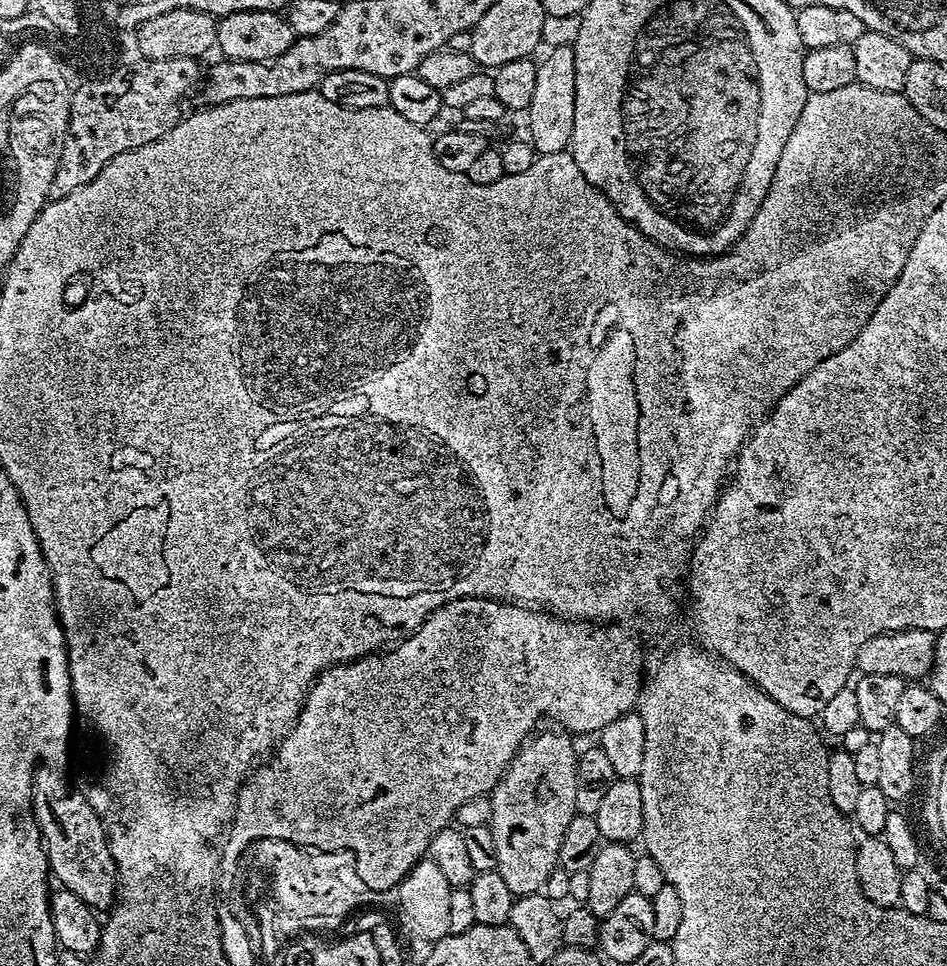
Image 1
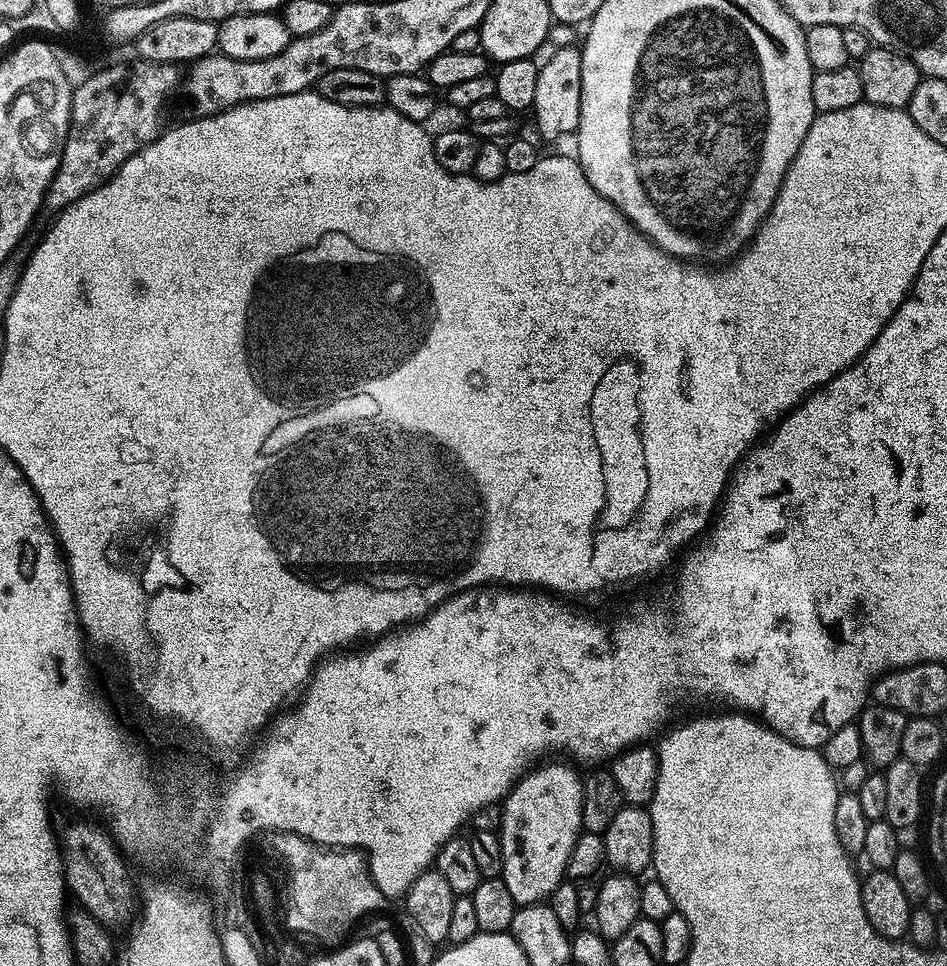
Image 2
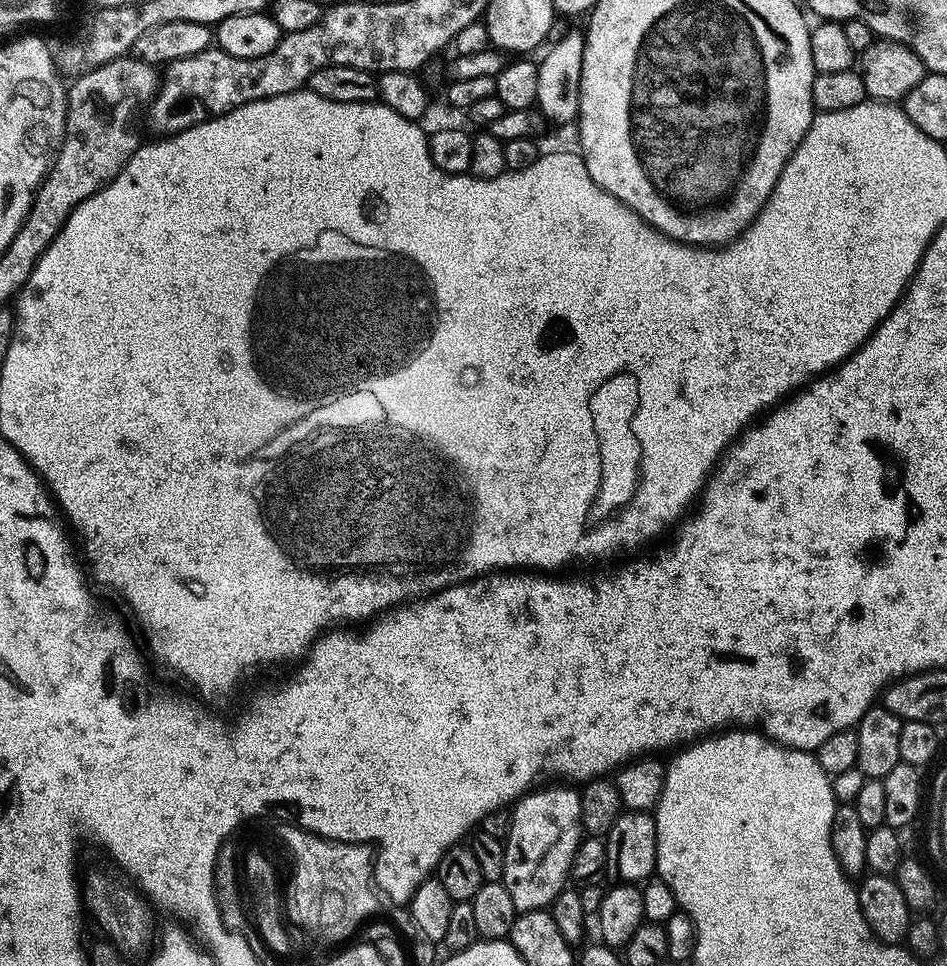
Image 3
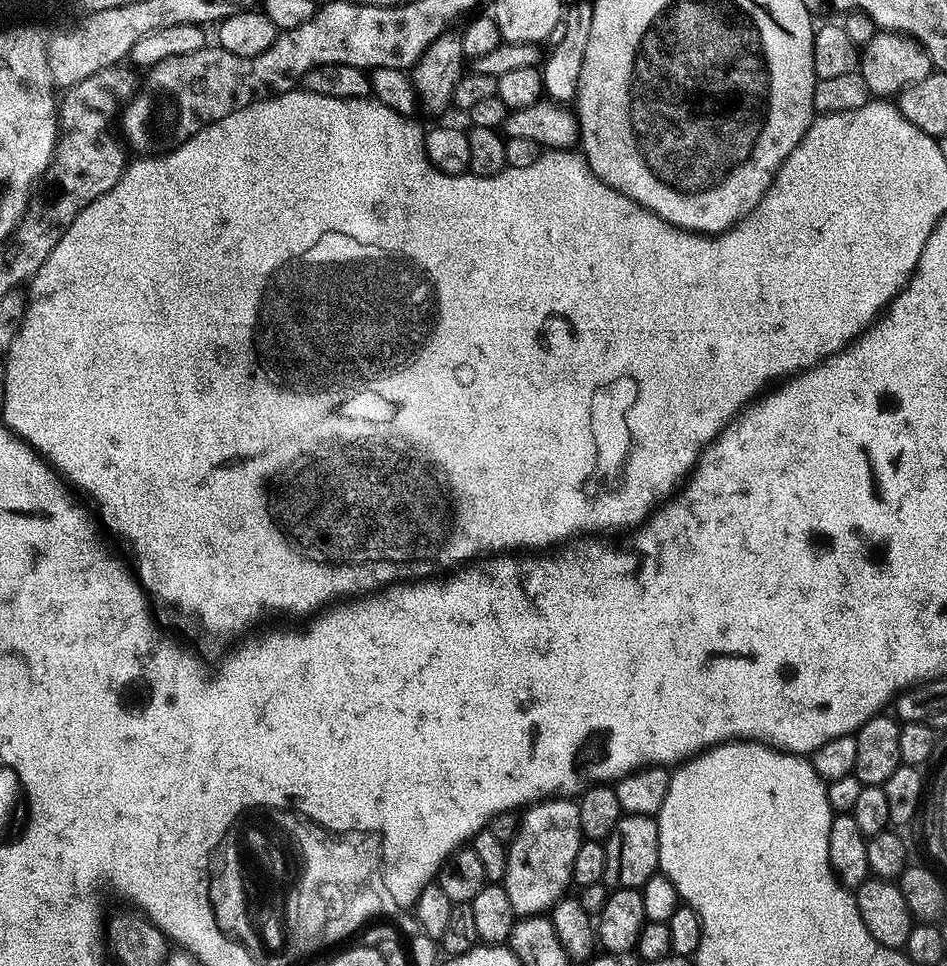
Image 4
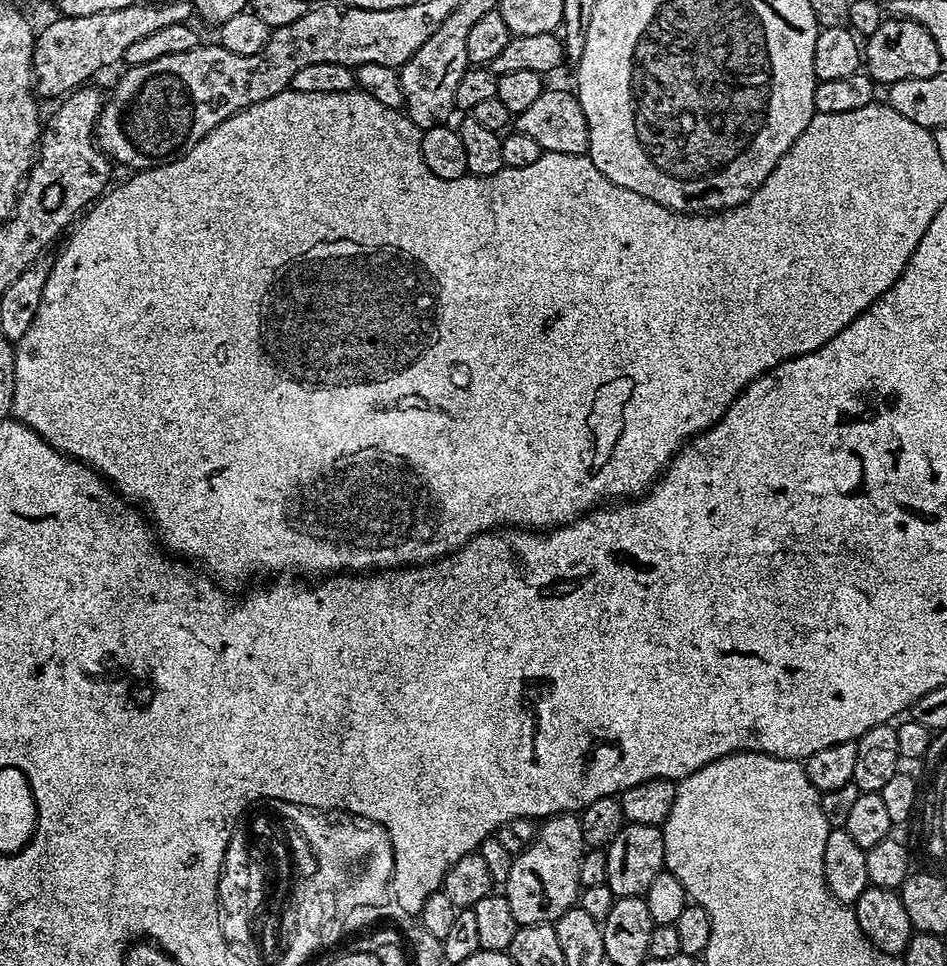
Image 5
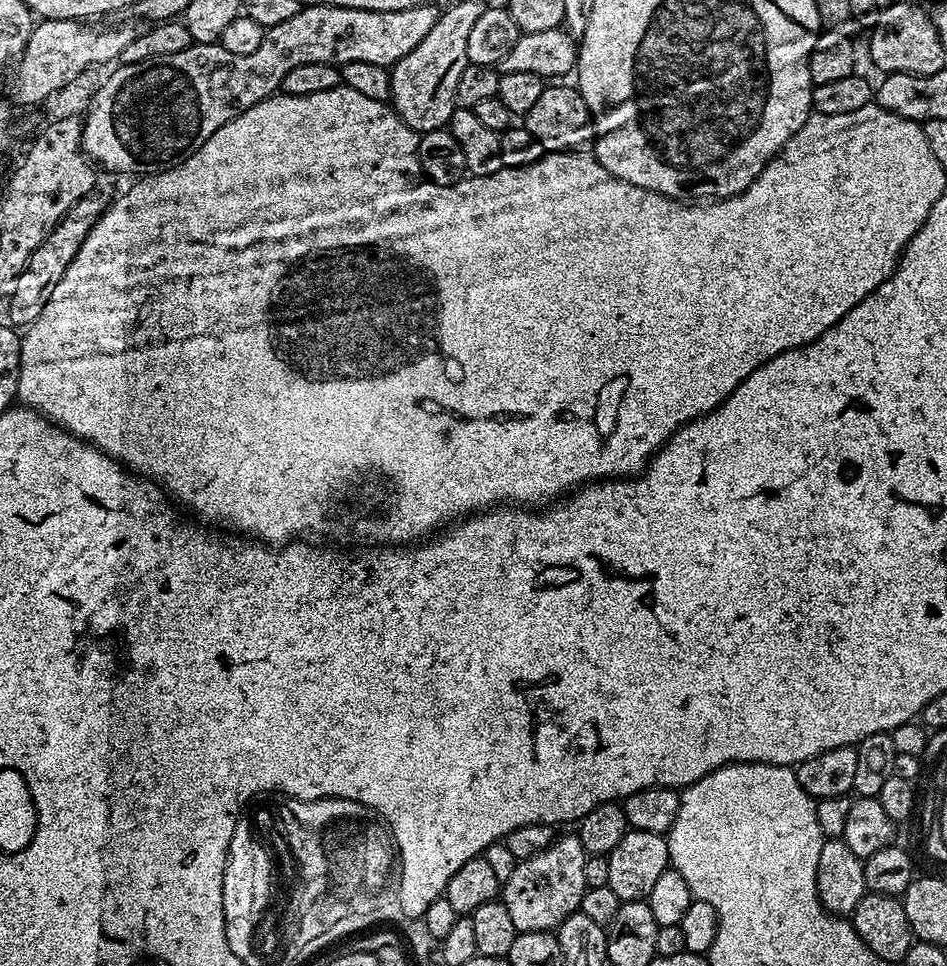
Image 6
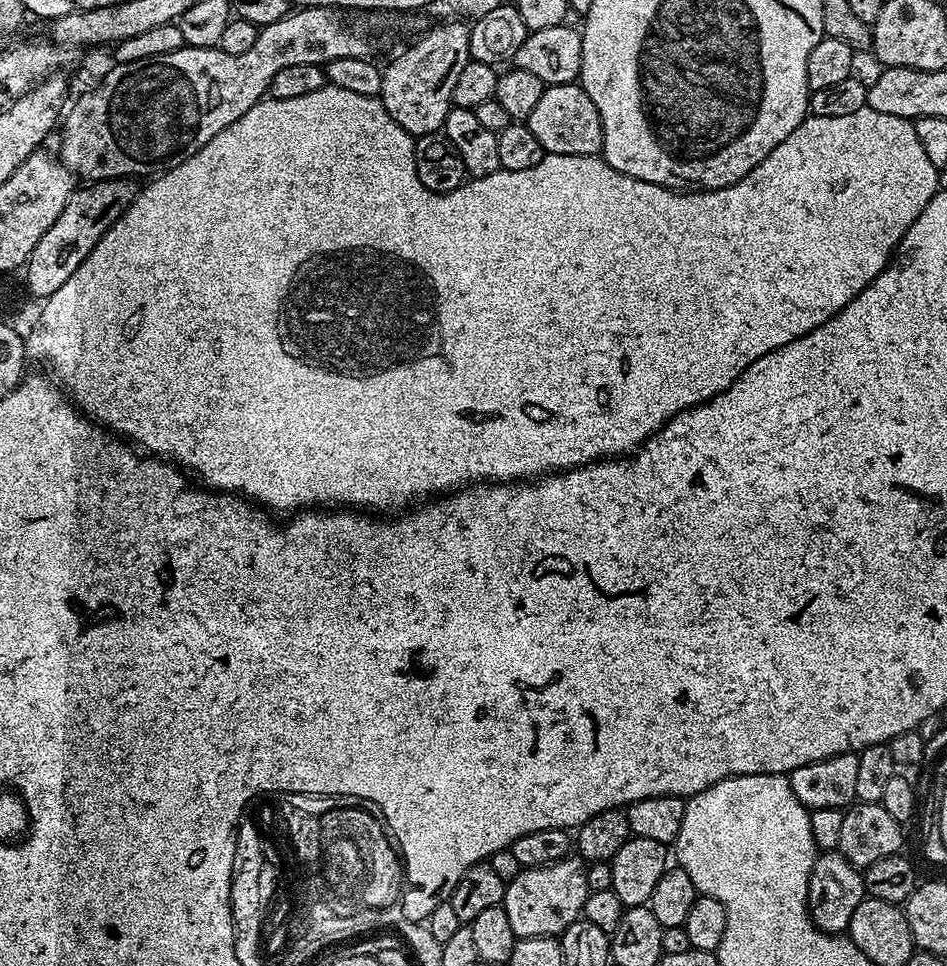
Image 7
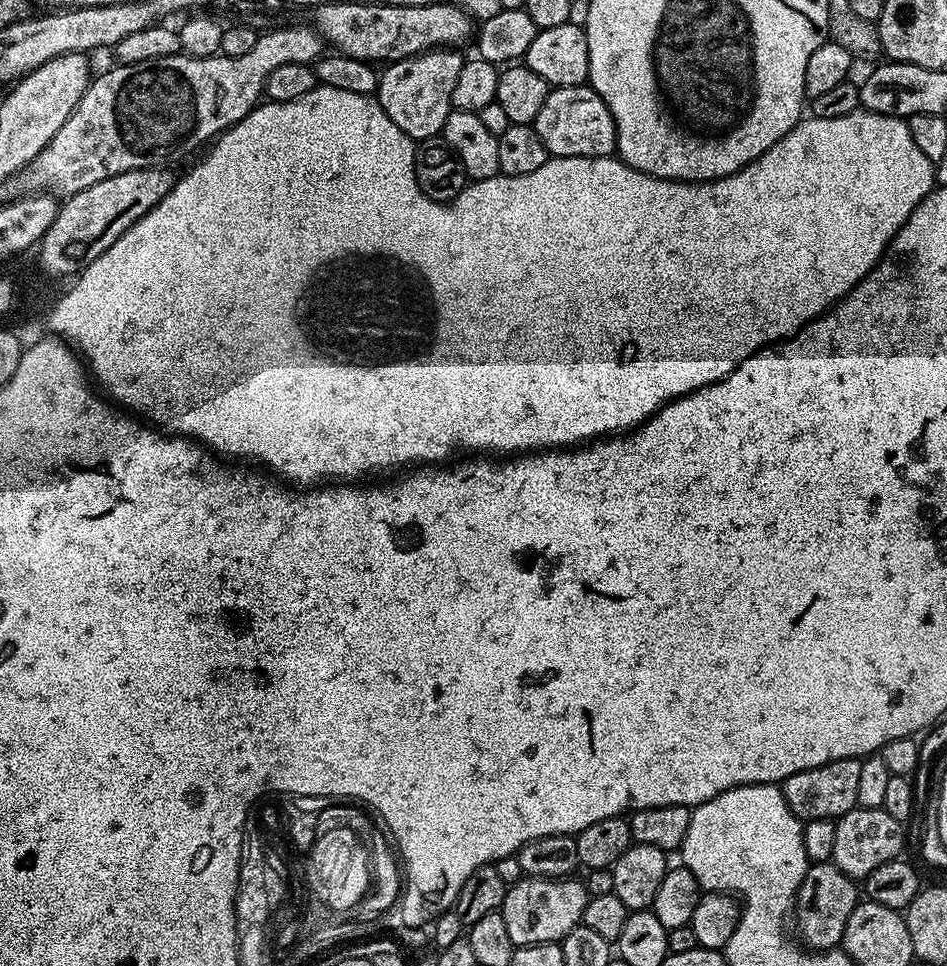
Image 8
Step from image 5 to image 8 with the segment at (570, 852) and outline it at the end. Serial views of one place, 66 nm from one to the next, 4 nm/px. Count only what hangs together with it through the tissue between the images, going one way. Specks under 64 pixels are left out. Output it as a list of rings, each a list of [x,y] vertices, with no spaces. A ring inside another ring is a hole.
[[[528,876],[517,884],[511,885],[504,893],[504,904],[499,912],[506,918],[506,931],[510,933],[510,942],[517,946],[525,944],[554,944],[563,941],[570,930],[574,930],[583,921],[584,907],[588,904],[588,890],[576,878],[549,878],[546,876]]]

